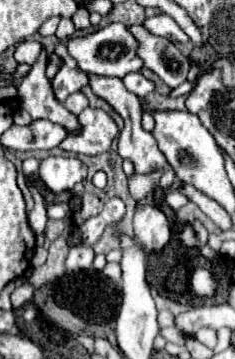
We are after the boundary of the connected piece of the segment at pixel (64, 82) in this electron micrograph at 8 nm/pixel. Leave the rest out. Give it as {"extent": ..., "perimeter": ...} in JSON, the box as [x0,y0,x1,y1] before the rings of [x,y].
{"extent":[53,41,89,103],"perimeter":[[[62,41],[56,46],[55,53],[63,58],[63,65],[53,79],[53,91],[55,91],[55,97],[63,103],[71,93],[81,91],[85,85],[89,85],[89,75],[81,71],[79,65],[75,65],[75,59],[69,57]]]}

